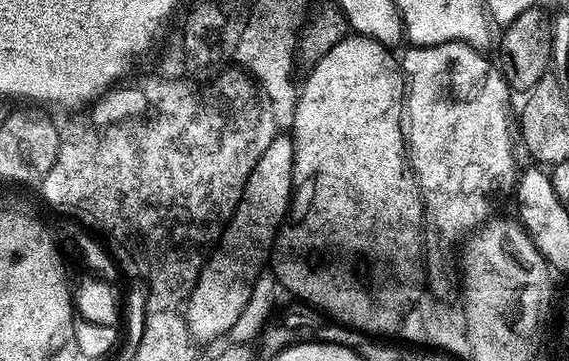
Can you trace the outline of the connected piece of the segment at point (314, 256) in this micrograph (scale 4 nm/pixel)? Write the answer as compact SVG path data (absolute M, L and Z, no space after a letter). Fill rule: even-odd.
M346 35L324 56L309 66L310 74L306 77L306 86L303 87L302 94L298 97L298 106L294 109L294 130L292 130L295 146L294 192L288 210L289 217L278 230L272 246L272 254L274 253L272 273L278 278L287 294L295 293L300 300L310 304L307 306L321 311L339 325L357 329L363 335L395 332L396 323L401 321L404 310L411 300L410 289L406 284L413 279L417 269L419 272L424 261L422 193L418 190L418 181L410 169L404 148L404 78L399 58L393 57L390 53L393 52L388 51L387 46L381 45L376 39Z

